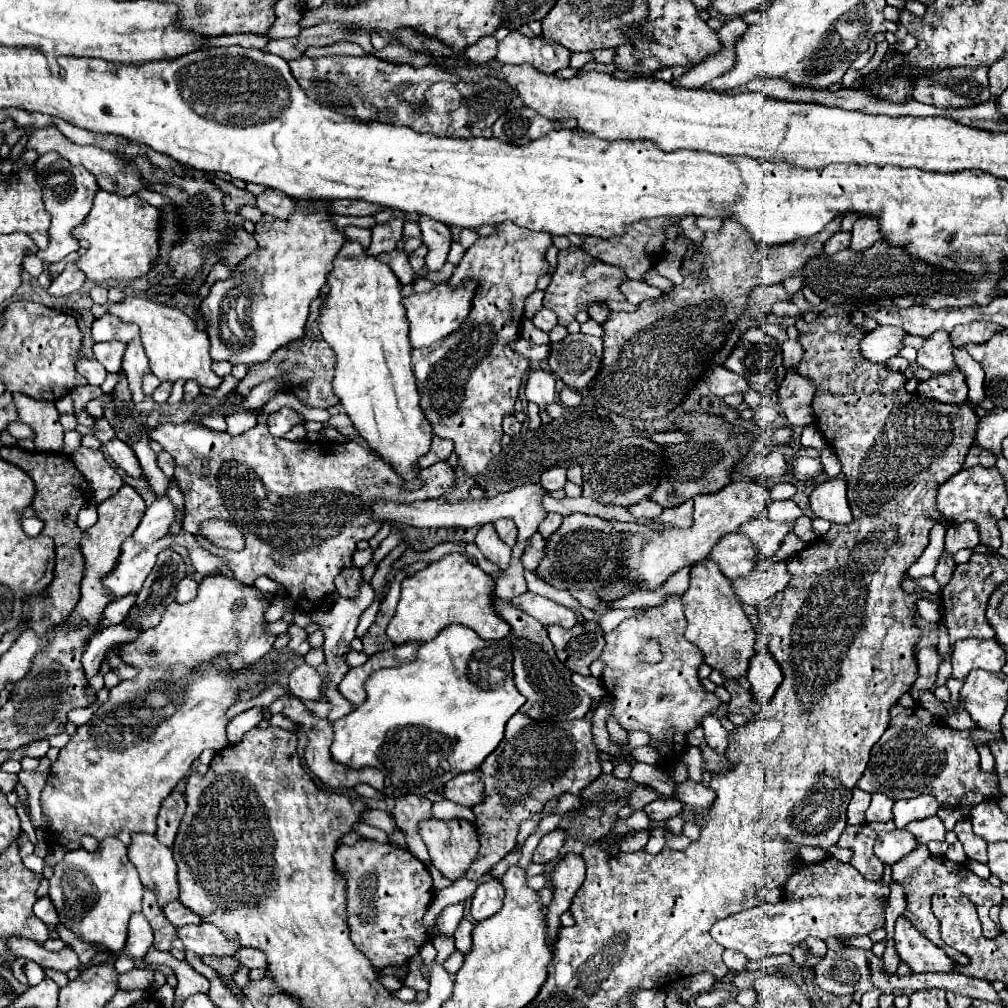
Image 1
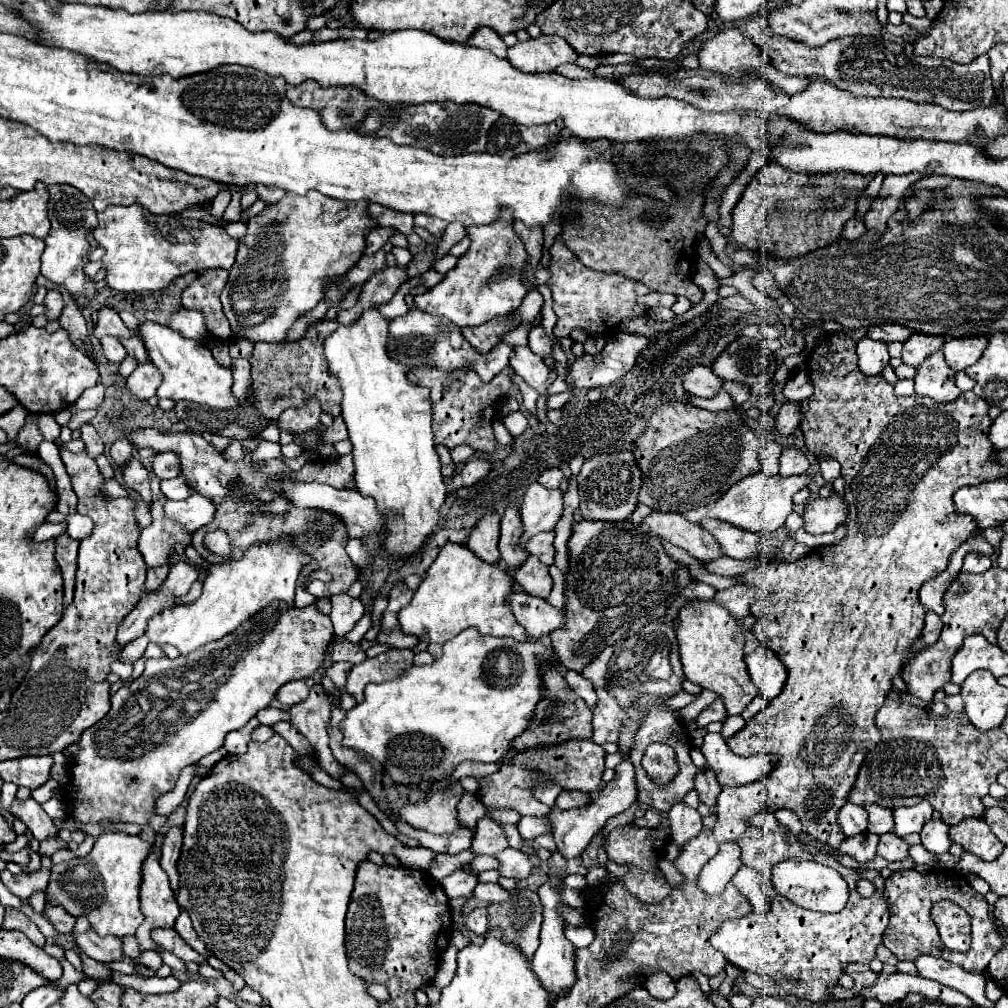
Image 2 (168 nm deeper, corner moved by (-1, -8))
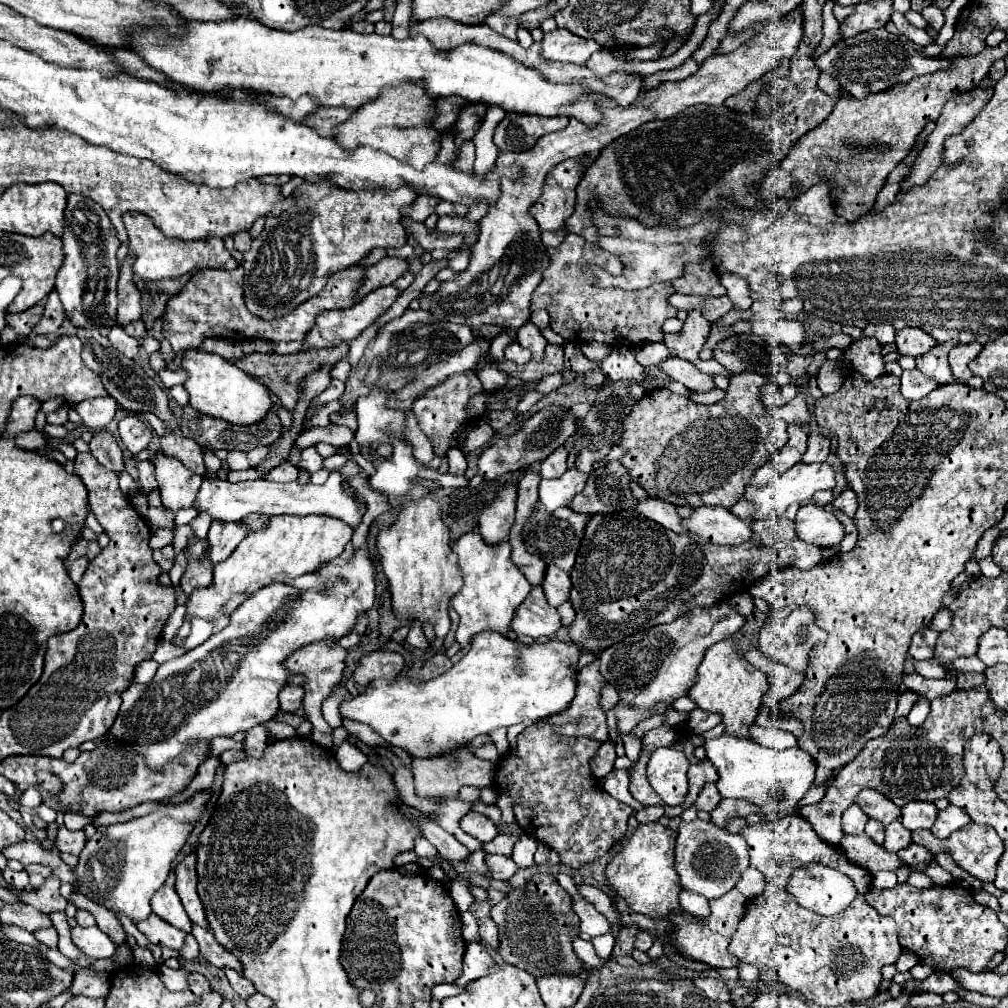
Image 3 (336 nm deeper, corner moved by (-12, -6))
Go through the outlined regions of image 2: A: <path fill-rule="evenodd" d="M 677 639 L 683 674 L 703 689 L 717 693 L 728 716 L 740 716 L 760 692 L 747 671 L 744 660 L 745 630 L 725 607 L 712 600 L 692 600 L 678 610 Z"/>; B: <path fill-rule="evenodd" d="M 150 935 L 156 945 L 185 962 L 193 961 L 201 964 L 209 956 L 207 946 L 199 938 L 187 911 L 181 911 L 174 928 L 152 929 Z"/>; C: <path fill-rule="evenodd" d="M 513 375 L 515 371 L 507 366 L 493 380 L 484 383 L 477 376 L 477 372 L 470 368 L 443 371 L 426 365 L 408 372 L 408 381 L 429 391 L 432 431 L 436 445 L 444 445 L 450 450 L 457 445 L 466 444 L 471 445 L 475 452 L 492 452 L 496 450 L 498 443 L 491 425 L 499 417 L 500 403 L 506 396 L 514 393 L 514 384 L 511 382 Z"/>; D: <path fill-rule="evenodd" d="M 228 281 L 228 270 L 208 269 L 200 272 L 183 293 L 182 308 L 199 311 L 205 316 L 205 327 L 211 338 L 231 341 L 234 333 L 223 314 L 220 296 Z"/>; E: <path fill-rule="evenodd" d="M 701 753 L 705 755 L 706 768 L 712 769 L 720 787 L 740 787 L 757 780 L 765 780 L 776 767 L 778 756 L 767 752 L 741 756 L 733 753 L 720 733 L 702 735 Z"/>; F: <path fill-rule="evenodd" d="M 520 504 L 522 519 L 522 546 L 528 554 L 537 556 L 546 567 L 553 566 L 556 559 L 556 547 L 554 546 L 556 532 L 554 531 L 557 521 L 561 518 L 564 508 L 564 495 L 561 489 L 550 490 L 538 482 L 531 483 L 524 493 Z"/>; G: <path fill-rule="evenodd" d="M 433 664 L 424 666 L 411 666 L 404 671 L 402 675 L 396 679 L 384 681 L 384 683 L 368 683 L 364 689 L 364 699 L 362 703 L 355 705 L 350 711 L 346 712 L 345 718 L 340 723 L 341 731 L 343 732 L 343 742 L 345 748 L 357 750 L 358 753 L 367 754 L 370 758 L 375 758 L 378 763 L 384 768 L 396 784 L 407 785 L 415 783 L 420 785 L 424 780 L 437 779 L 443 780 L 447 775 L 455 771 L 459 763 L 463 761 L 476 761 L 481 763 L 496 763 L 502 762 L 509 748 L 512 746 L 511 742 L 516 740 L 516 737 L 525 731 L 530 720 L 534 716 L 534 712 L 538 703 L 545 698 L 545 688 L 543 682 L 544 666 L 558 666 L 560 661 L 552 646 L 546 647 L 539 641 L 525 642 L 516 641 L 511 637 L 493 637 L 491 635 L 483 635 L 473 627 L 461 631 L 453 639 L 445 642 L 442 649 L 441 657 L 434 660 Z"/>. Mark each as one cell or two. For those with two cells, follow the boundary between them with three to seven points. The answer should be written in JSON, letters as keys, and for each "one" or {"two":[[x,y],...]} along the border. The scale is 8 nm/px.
{"A":"one","B":{"two":[[174,927],[174,930],[190,946],[206,957]]},"C":"one","D":"one","E":"one","F":{"two":[[553,530],[534,534],[525,543],[525,546]]},"G":"one"}

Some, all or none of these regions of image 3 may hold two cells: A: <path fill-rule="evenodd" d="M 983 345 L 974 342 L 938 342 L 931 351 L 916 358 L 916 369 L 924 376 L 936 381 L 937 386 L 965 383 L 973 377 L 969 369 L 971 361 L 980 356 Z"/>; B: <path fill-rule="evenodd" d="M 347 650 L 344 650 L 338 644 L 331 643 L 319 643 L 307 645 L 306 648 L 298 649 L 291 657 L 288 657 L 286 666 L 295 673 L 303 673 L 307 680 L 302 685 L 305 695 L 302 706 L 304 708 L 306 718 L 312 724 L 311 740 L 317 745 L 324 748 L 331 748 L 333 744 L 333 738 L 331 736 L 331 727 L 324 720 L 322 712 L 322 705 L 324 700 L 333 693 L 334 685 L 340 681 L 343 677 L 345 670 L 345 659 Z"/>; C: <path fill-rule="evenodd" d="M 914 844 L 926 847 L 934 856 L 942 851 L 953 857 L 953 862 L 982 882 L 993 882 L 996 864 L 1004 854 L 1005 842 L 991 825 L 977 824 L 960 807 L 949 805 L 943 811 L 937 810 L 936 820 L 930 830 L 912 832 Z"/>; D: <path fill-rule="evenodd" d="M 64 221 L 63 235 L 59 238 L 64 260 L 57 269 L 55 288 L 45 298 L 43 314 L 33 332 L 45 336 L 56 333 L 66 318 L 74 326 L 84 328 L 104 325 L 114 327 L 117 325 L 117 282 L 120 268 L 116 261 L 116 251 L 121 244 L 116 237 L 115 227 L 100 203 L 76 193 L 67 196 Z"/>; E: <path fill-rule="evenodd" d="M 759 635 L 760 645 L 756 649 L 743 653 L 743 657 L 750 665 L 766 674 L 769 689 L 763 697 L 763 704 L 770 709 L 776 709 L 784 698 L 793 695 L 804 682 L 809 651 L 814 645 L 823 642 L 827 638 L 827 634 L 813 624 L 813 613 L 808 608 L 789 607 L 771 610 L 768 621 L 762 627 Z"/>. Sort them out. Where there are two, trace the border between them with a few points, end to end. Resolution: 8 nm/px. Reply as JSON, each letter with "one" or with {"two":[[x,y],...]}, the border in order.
{"A":{"two":[[956,343],[948,354],[949,369],[956,381]]},"B":"one","C":{"two":[[971,822],[955,830],[946,839],[939,839],[929,830]]},"D":{"two":[[55,287],[61,302],[67,317]]},"E":{"two":[[757,647],[768,659],[776,663],[785,664],[803,674]]}}

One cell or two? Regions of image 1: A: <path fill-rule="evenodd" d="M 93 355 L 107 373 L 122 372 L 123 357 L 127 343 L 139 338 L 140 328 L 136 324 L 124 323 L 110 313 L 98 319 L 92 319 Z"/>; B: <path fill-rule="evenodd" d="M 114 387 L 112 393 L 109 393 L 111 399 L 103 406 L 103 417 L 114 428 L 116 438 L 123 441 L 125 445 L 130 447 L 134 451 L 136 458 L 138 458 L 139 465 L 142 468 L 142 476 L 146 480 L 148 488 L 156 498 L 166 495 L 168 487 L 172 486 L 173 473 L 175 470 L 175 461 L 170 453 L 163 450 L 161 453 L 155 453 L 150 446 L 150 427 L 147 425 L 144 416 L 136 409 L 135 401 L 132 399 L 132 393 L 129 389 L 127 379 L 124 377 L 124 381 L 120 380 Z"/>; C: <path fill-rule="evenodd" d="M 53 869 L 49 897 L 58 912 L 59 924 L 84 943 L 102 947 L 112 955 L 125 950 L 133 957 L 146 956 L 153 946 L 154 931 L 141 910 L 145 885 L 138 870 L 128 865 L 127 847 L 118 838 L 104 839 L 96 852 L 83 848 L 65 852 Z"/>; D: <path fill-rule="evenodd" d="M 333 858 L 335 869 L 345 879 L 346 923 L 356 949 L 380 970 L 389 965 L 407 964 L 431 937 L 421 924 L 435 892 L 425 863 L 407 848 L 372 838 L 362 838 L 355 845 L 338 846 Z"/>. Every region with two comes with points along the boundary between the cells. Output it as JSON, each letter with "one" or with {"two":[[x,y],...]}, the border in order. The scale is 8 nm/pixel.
{"A":{"two":[[96,343],[112,339],[126,344]]},"B":{"two":[[157,453],[157,466],[167,476],[172,478]]},"C":{"two":[[141,910],[135,912],[128,921],[124,949]]},"D":"one"}

